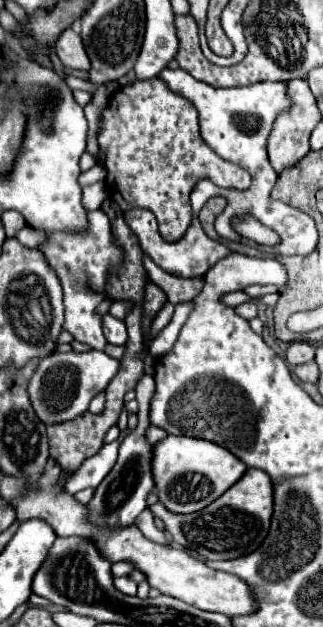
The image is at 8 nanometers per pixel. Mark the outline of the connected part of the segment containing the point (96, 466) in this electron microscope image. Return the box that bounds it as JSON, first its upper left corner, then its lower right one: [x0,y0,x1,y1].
[65,430,129,493]

